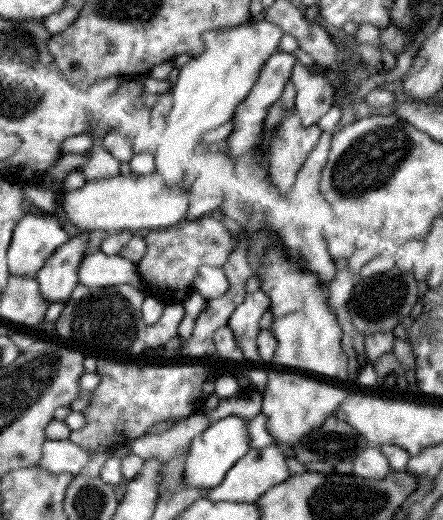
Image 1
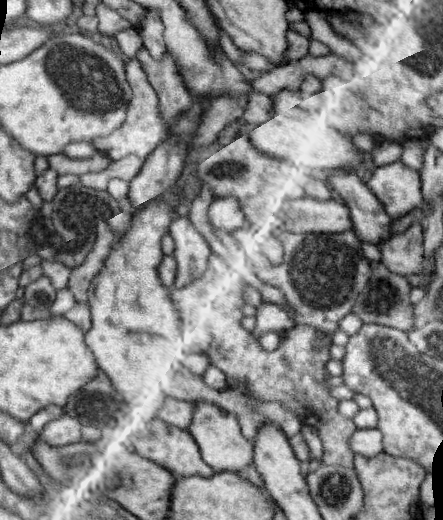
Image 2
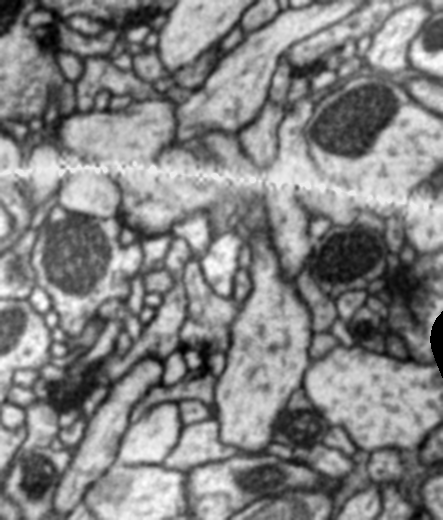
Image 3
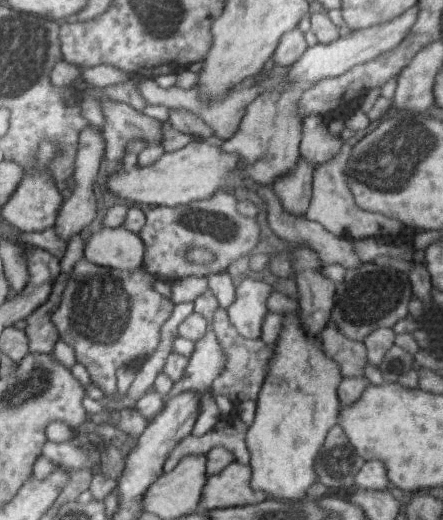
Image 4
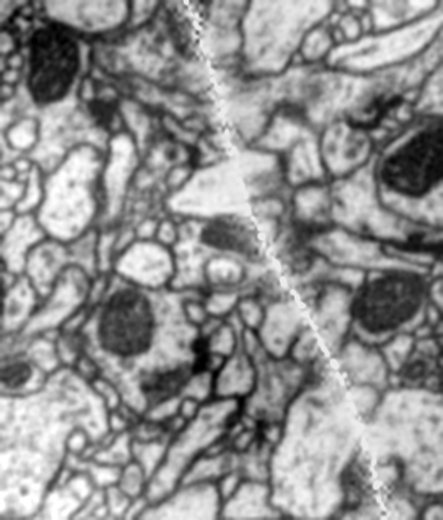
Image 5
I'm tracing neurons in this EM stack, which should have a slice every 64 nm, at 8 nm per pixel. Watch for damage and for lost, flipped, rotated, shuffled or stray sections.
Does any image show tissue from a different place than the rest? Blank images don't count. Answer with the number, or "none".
none

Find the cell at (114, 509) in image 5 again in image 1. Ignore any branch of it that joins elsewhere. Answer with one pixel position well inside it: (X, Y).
(132, 465)

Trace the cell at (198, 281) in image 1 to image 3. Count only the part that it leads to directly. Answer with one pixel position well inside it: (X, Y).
(195, 230)

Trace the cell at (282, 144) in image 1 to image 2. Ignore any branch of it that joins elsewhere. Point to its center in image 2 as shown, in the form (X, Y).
(163, 78)

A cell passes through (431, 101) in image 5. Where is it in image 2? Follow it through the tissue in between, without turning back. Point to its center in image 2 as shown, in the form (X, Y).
(47, 4)

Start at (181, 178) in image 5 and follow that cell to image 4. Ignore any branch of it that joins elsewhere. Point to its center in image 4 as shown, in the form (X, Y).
(149, 156)

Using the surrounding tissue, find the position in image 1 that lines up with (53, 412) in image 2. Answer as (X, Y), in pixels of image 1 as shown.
(384, 450)

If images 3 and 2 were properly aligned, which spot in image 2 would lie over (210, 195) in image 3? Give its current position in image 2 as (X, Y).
(205, 187)

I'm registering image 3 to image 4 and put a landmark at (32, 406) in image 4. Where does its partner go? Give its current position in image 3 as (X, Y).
(2, 350)

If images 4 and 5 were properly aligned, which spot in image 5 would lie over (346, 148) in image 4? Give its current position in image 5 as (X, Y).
(369, 149)

